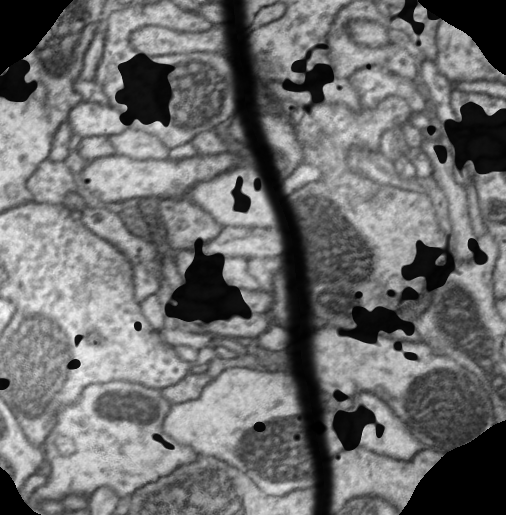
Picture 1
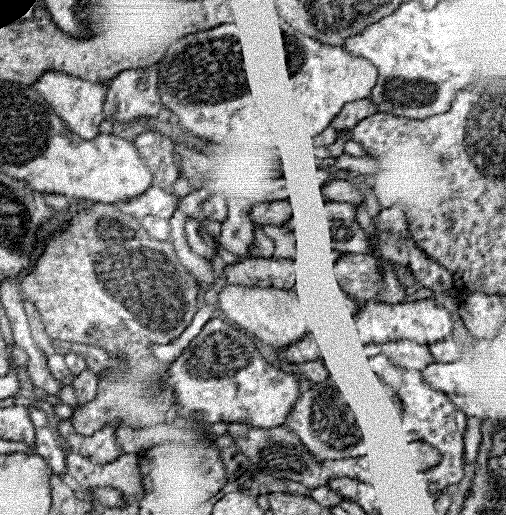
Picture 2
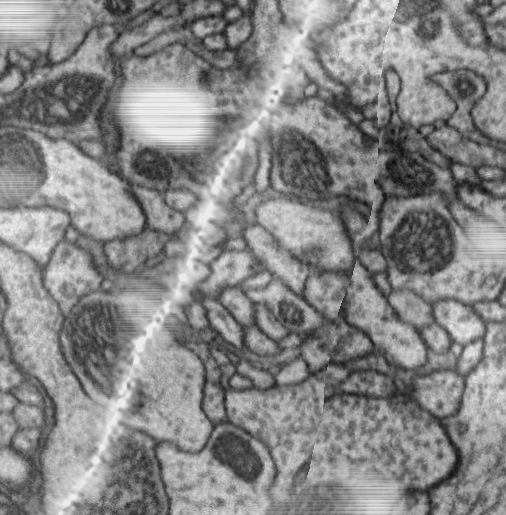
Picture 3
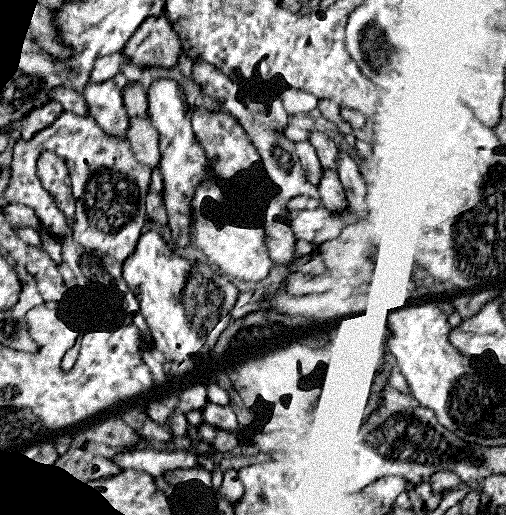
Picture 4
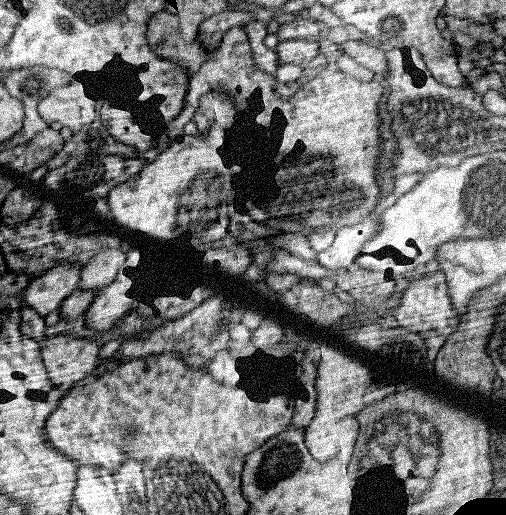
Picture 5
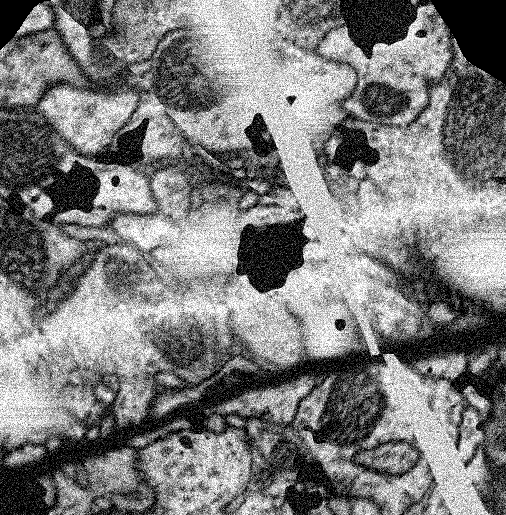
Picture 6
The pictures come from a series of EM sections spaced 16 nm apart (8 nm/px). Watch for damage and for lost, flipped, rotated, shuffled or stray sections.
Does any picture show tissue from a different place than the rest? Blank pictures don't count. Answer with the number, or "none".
none

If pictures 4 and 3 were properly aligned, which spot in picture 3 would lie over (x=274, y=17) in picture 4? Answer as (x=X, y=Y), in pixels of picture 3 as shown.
(x=334, y=472)

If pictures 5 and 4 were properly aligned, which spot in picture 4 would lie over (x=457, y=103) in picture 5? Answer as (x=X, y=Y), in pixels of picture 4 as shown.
(x=409, y=464)

